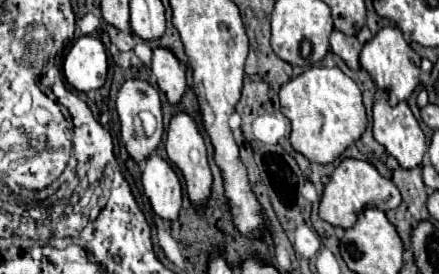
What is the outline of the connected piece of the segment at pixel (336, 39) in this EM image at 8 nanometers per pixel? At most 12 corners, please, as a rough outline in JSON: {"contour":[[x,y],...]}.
{"contour":[[339,30],[331,34],[331,50],[351,70],[359,70],[361,42]]}

